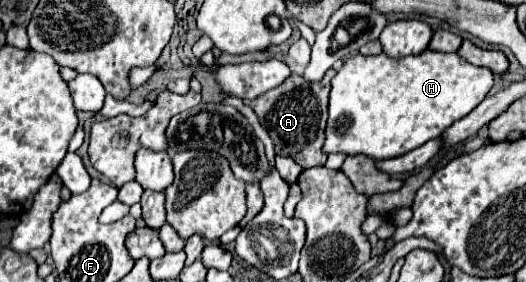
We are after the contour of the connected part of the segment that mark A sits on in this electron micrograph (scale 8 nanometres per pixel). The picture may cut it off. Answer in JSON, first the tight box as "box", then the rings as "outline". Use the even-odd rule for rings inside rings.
{"box":[246,70,336,168],"outline":[[[334,70],[326,72],[326,76],[318,84],[318,90],[312,92],[314,98],[292,98],[290,82],[282,82],[278,88],[254,98],[254,102],[246,102],[246,106],[250,106],[256,112],[260,124],[268,130],[270,138],[274,140],[276,154],[294,158],[302,168],[322,166],[326,162],[322,146],[324,146],[324,128],[328,118],[328,92],[334,74],[336,74]]]}

